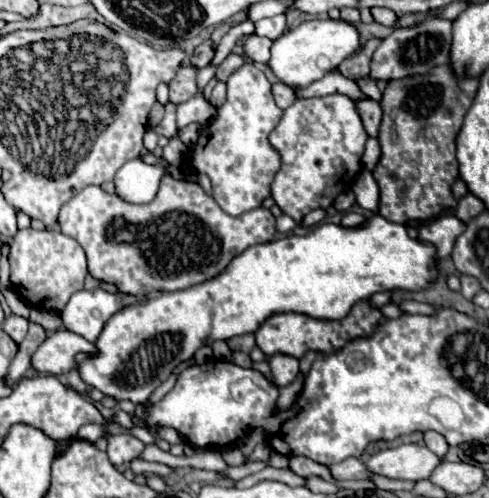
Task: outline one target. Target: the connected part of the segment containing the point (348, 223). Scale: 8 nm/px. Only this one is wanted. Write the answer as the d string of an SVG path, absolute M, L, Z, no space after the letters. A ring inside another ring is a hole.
M348 211L342 217L342 227L360 227L364 223L366 223L366 217L360 213L354 213L354 211Z

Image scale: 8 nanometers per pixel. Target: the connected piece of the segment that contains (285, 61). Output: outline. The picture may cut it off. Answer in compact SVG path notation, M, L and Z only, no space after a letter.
M324 19L324 21L304 21L296 29L280 35L272 45L272 57L268 67L274 75L290 87L306 87L308 83L322 79L328 71L338 69L338 65L354 55L362 47L360 31L354 23L344 19Z

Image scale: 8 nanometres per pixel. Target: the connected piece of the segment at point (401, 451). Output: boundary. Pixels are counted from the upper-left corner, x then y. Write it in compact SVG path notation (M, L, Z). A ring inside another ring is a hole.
M400 445L394 449L384 449L366 459L372 473L390 477L390 479L410 479L420 481L428 479L432 471L442 463L428 447L420 445Z

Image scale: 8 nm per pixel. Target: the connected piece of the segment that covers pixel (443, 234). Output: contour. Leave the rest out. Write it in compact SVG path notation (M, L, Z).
M442 215L440 219L420 225L418 239L434 245L436 261L440 261L452 253L452 247L456 243L456 239L464 233L464 227L466 225L460 223L460 219L456 219L454 215Z

